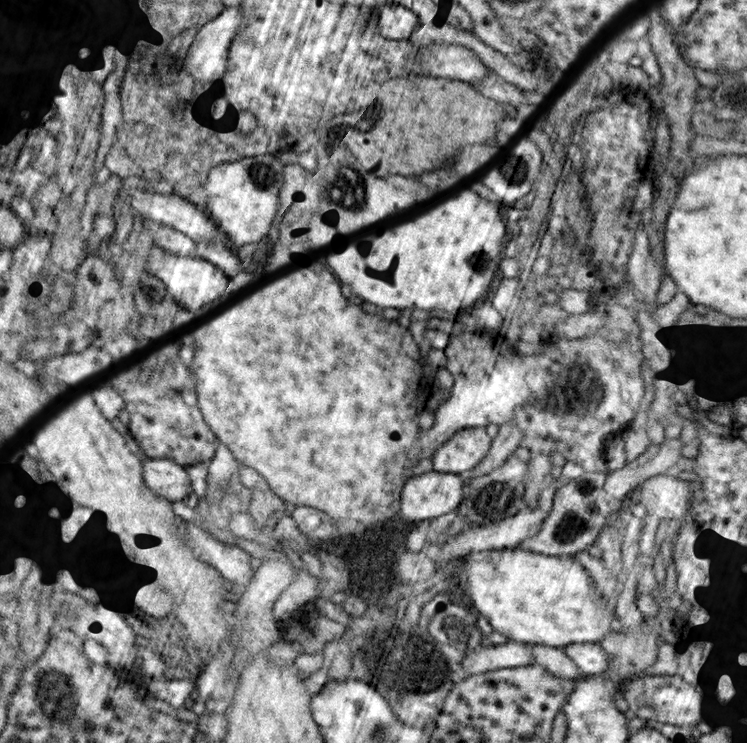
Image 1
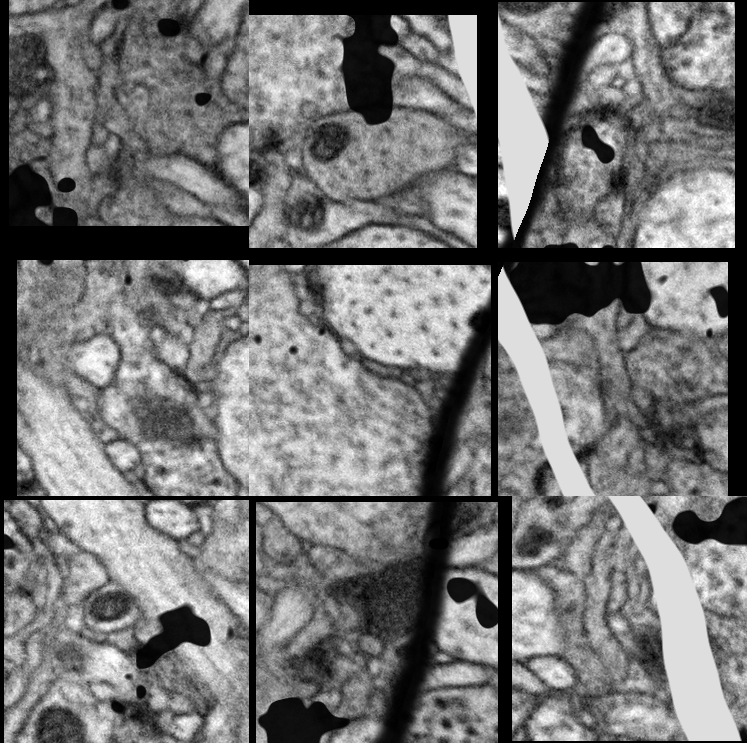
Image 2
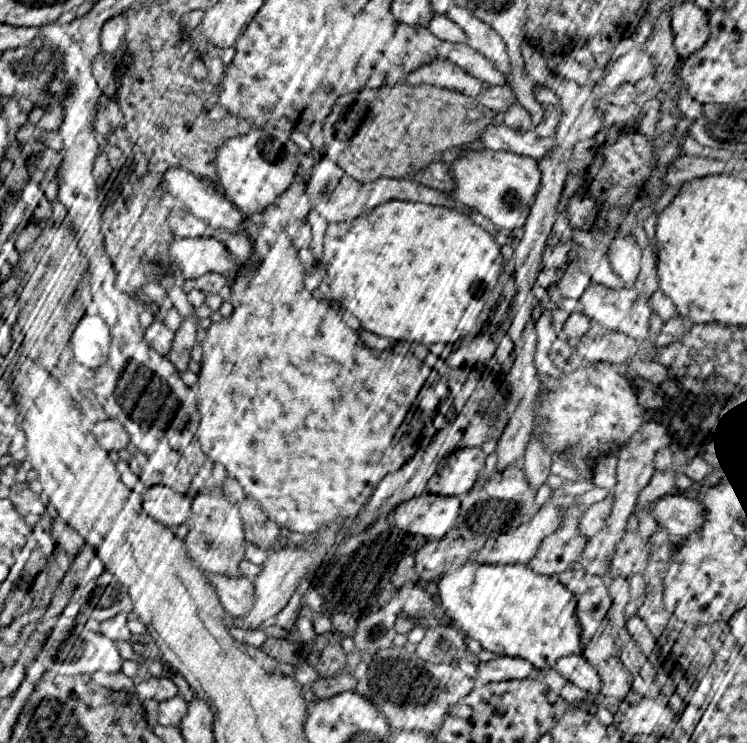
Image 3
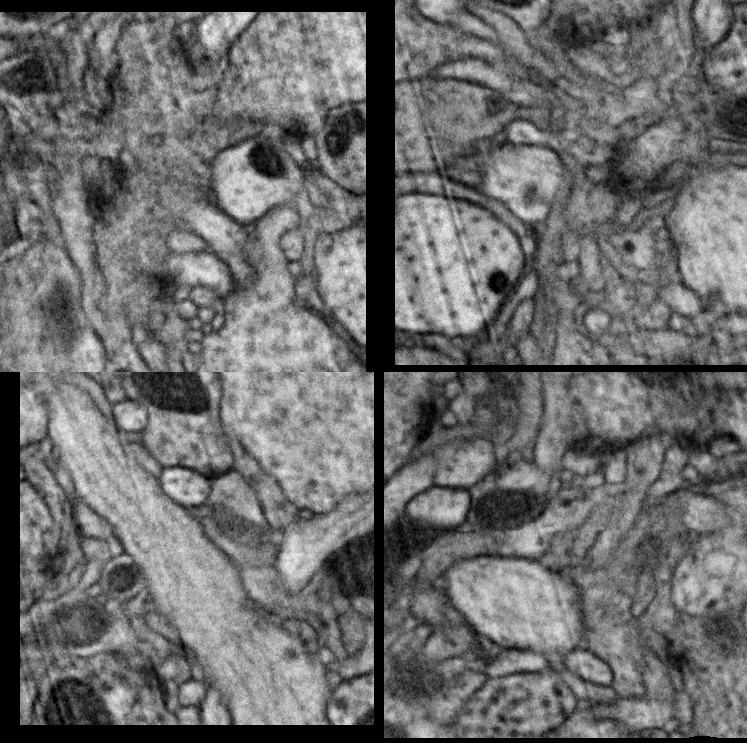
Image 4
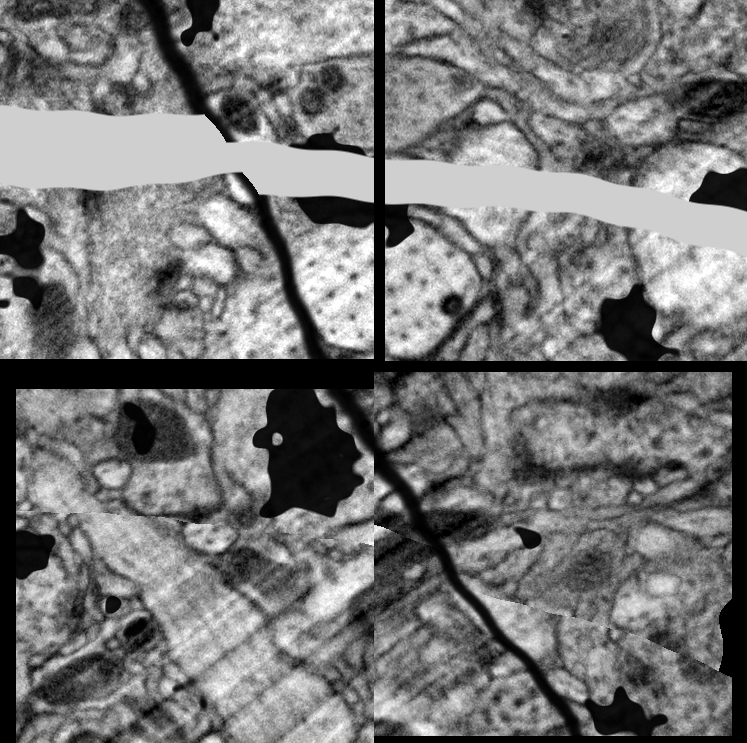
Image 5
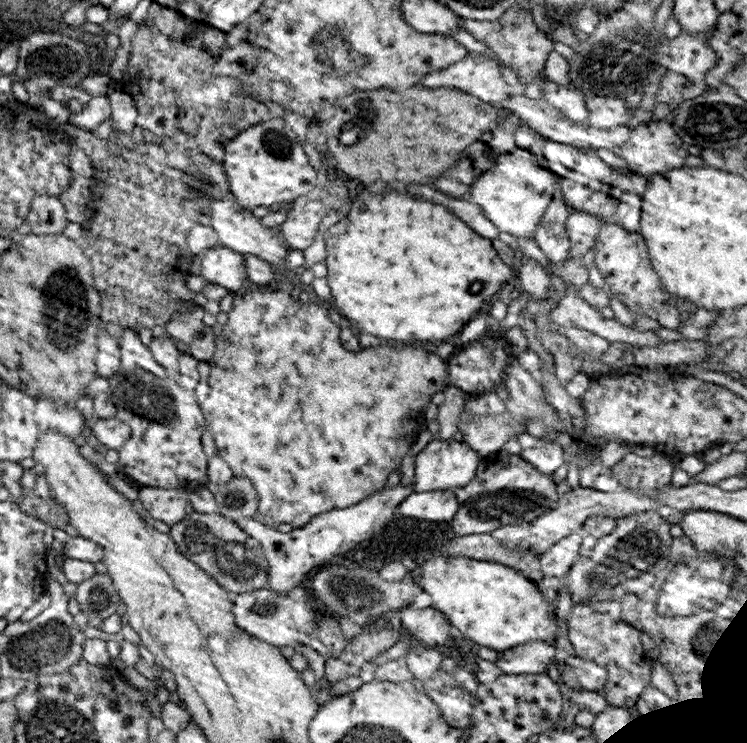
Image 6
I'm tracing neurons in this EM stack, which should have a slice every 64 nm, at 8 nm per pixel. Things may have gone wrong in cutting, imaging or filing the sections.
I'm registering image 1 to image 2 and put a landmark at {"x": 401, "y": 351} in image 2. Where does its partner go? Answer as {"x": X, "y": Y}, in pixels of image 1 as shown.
{"x": 400, "y": 292}

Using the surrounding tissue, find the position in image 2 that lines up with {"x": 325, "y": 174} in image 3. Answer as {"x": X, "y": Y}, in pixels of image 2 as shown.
{"x": 304, "y": 196}

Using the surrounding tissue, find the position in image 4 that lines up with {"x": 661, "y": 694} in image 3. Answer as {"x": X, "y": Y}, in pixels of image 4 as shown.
{"x": 671, "y": 688}

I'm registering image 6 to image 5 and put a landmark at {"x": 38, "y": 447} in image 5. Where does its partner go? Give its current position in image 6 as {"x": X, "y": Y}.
{"x": 40, "y": 399}

